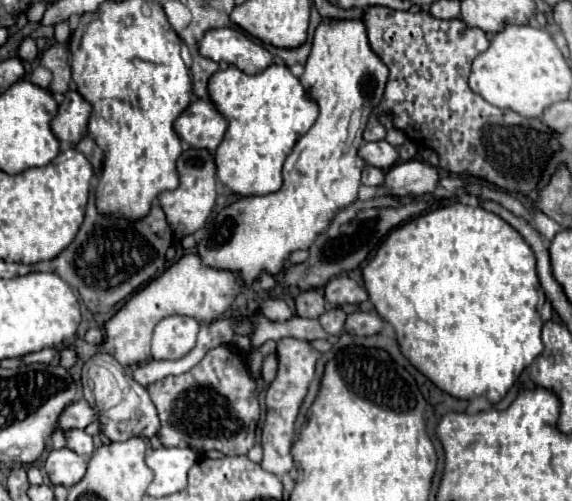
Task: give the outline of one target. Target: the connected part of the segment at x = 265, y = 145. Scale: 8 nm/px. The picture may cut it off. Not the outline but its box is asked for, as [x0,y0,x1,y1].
[208,65,318,195]

